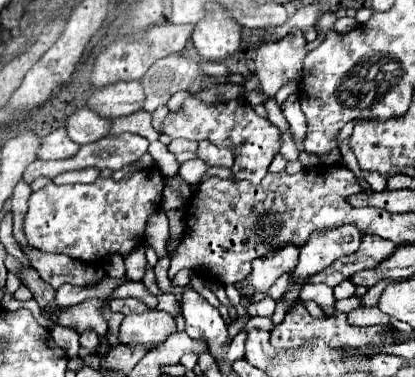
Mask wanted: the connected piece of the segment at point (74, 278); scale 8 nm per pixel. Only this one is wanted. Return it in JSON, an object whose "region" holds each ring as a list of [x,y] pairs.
{"region":[[[20,246],[20,248],[24,252],[24,256],[28,258],[30,266],[54,290],[58,290],[62,284],[88,286],[106,276],[106,272],[102,268],[82,264],[80,260],[72,260],[62,254],[42,254],[40,250],[34,250],[34,248],[24,248],[24,246]]]}

